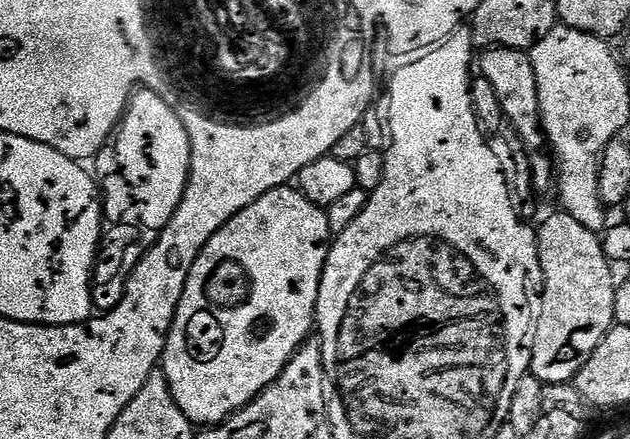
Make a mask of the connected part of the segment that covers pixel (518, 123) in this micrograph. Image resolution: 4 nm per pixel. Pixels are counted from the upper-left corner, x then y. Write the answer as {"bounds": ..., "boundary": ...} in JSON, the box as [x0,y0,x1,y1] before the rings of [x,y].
{"bounds":[480,45,547,150],"boundary":[[[502,45],[486,48],[480,54],[480,76],[491,83],[495,96],[499,98],[499,107],[503,107],[505,121],[518,133],[519,139],[524,143],[526,150],[545,149],[547,142],[545,133],[541,130],[541,112],[539,111],[539,91],[535,87],[535,67],[531,67],[528,52],[523,49],[512,49]]]}

